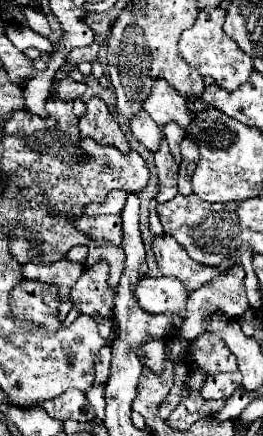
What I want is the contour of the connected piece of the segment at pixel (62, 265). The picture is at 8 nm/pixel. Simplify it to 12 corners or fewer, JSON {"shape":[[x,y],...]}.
{"shape":[[61,258],[55,264],[25,264],[27,280],[55,284],[63,298],[65,320],[71,286],[79,280],[83,264]]}

